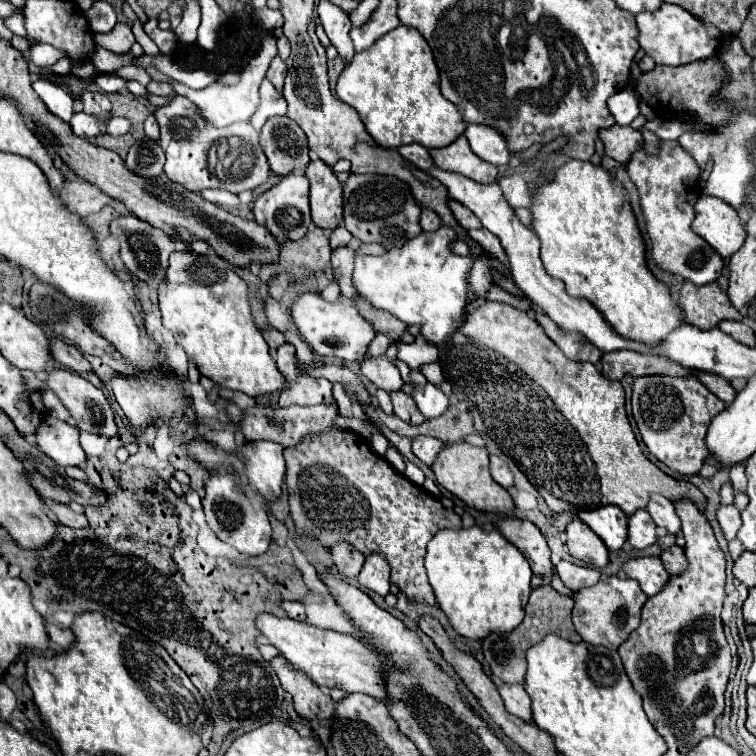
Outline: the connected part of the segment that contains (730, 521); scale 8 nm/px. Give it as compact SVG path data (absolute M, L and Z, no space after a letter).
M721 506L717 510L717 520L721 524L725 540L727 542L733 540L735 534L737 534L737 530L739 530L739 526L741 526L741 514L739 514L739 510L735 506Z

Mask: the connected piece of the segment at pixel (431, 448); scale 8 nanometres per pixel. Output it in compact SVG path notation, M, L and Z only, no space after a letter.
M417 436L413 440L413 454L427 466L431 466L437 458L437 454L441 452L445 444L441 440L435 440L435 438L429 438L429 436Z

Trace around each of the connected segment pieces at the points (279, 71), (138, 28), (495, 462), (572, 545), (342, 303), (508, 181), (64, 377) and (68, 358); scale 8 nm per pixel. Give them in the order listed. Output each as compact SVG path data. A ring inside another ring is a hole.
M277 56L277 58L271 62L269 70L267 70L267 78L273 82L273 86L275 86L279 92L283 92L283 78L285 78L285 72L287 72L287 66L285 66L285 62Z
M136 19L132 25L132 31L136 38L136 41L142 46L144 53L149 55L159 54L157 45L147 36L143 30L143 24Z
M491 454L491 466L489 466L489 470L491 470L491 476L493 476L493 480L497 484L501 484L503 488L511 488L513 486L513 474L511 474L509 466L499 456Z
M573 520L567 524L567 548L569 554L577 560L587 562L589 566L603 568L609 562L609 550L603 540L581 520Z
M315 292L299 294L299 298L295 300L295 304L291 308L291 318L293 318L293 324L299 330L303 342L311 348L313 354L335 356L335 358L345 360L345 362L363 360L365 352L367 352L367 346L375 338L371 322L357 310L355 300L347 298L343 294L333 304L327 302L321 294L315 294ZM319 332L331 332L333 336L329 340L319 340Z
M511 174L499 180L499 186L503 190L503 196L513 208L519 206L531 206L533 204L533 194L527 188L527 182L519 174Z
M53 370L47 384L67 406L81 430L107 438L117 434L113 410L97 386L69 370Z
M51 338L51 350L53 350L53 358L59 364L63 364L63 366L75 370L75 372L81 372L81 374L93 372L91 364L85 360L85 356L75 346L69 346L59 338Z

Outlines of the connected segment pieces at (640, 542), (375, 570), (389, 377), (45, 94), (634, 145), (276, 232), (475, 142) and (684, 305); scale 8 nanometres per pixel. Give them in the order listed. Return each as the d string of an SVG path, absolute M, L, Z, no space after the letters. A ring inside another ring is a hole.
M637 510L635 514L629 516L629 524L627 524L627 542L637 548L643 550L647 546L651 546L657 540L655 534L655 522L651 520L651 516L645 510Z
M369 556L363 564L363 570L357 576L359 584L367 590L377 592L379 596L387 596L389 594L389 568L387 562L381 556Z
M379 356L379 358L365 358L361 364L361 372L363 376L367 376L379 390L385 392L395 392L403 388L403 378L397 370L397 366L387 358L387 356Z
M35 80L33 90L39 94L49 112L59 116L61 120L69 122L74 114L74 100L61 87L49 80Z
M611 126L603 128L599 132L599 138L605 146L605 154L621 164L627 164L633 152L643 148L643 136L639 130L633 130L631 126Z
M287 174L273 188L265 190L253 202L255 220L265 226L277 240L299 240L305 236L307 226L311 224L309 214L309 182L303 174Z
M467 124L465 136L471 144L471 150L479 158L483 158L495 166L505 166L511 160L511 154L507 150L507 142L503 140L501 134L495 132L495 128L479 126L479 124Z
M727 274L719 280L695 286L685 282L679 292L679 306L685 312L685 322L701 330L715 328L721 320L743 320L743 314L737 312L727 296Z

